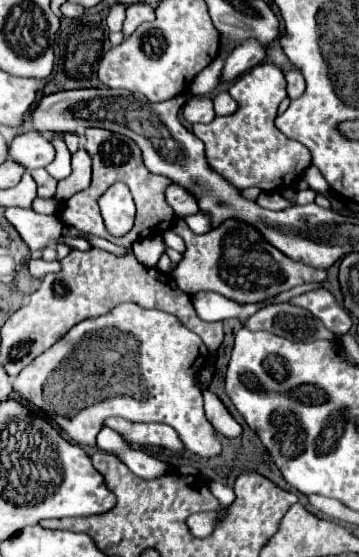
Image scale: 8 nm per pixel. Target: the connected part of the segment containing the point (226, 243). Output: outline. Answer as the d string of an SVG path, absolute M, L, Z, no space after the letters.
M177 219L173 223L173 231L183 237L187 245L181 263L173 269L173 277L179 289L189 295L199 291L215 291L239 303L257 303L267 297L277 297L295 285L327 279L327 269L317 269L285 257L279 249L269 245L269 241L259 237L253 225L245 225L237 219L223 221L205 235L195 235L183 219Z

